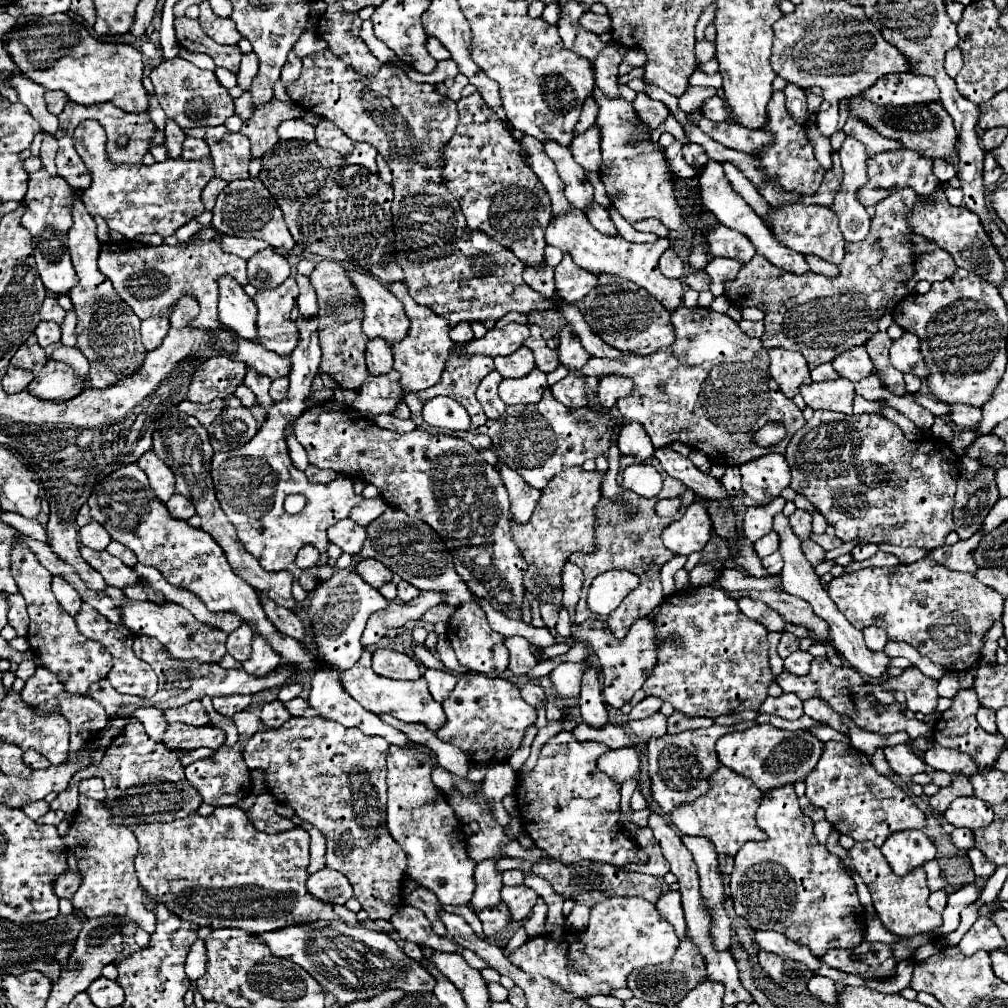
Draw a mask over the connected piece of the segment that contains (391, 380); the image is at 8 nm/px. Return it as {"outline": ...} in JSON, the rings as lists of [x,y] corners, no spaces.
{"outline":[[[397,370],[385,376],[369,376],[365,386],[359,392],[359,398],[353,402],[353,408],[361,414],[389,414],[405,398],[401,390]]]}

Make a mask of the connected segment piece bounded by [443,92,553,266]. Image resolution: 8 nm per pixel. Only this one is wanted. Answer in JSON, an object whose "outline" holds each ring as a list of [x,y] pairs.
{"outline":[[[479,92],[461,98],[457,110],[459,126],[443,152],[443,180],[449,192],[459,200],[467,226],[511,248],[527,266],[543,264],[543,250],[547,246],[545,228],[553,218],[545,186],[541,186],[533,170],[523,164],[519,144],[489,110]]]}

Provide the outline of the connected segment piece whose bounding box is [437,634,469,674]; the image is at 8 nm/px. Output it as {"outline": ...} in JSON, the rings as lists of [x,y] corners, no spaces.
{"outline":[[[445,634],[439,636],[439,642],[437,642],[437,656],[439,656],[439,660],[441,660],[451,672],[455,672],[455,674],[467,674],[467,672],[469,672],[469,668],[461,666],[461,664],[457,662],[455,652],[453,652],[451,644],[447,642],[447,636],[445,636]]]}

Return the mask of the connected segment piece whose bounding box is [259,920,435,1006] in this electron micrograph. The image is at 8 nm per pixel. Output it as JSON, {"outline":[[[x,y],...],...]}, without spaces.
{"outline":[[[333,922],[333,926],[317,928],[315,924],[297,924],[285,930],[259,934],[277,958],[287,958],[305,968],[341,1006],[353,1000],[369,998],[389,988],[403,988],[411,994],[427,994],[435,988],[435,978],[415,960],[411,960],[397,942],[389,942],[387,934],[367,928]]]}

